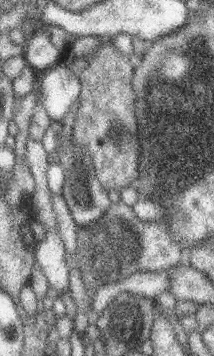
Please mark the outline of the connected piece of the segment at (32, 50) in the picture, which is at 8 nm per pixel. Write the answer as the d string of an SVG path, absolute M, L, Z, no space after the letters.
M38 30L24 44L22 54L24 60L28 67L37 73L54 67L64 59L64 53L56 49L49 41L48 35L41 30Z

